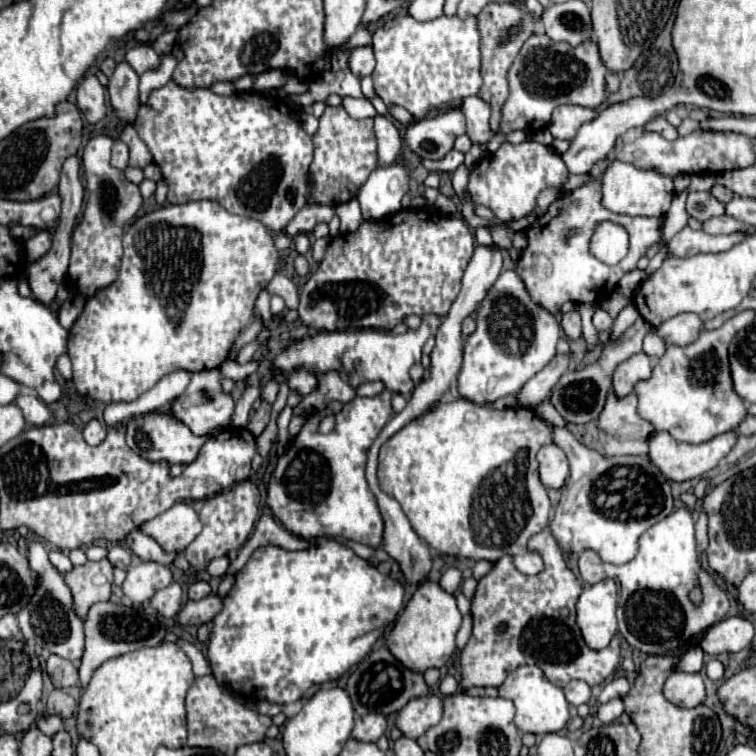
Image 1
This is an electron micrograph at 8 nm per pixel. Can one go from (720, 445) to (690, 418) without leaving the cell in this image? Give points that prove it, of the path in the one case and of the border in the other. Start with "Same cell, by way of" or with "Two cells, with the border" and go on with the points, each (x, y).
Two cells, with the border (656, 431), (668, 432), (675, 440), (691, 444), (707, 442), (707, 440), (711, 440), (711, 438), (729, 430), (736, 431)

